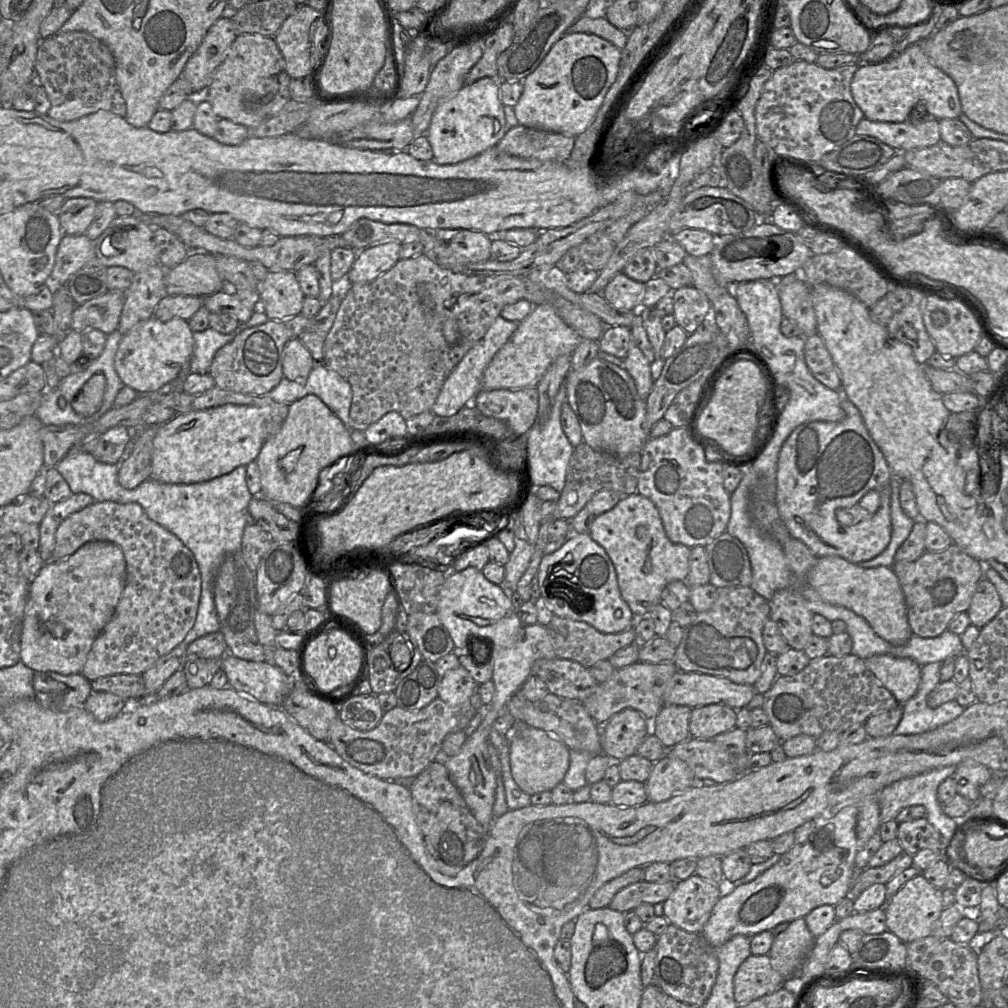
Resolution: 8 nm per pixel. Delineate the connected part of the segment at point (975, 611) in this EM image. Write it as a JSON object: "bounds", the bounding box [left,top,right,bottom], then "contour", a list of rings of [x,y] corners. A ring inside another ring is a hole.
{"bounds":[967,578,1002,629],"contour":[[[981,578],[967,611],[971,625],[981,629],[1002,609],[1002,602],[995,586]]]}

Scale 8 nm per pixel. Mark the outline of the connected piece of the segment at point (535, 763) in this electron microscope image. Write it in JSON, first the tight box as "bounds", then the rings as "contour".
{"bounds":[509,723,570,796],"contour":[[[517,723],[509,736],[511,772],[518,786],[530,796],[551,791],[562,783],[570,765],[569,748],[544,730]]]}

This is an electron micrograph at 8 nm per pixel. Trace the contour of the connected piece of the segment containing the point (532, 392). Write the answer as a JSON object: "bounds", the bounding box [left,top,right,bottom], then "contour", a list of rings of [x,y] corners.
{"bounds":[470,387,539,436],"contour":[[[536,387],[481,390],[470,404],[484,416],[506,423],[514,436],[521,436],[537,421],[539,394]]]}

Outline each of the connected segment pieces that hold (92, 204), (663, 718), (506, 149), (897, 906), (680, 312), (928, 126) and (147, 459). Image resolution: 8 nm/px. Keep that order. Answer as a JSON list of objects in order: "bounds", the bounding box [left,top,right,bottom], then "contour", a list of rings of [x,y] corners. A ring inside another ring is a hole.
[{"bounds":[57,198,97,236],"contour":[[[69,198],[57,212],[63,235],[79,236],[94,219],[97,202],[91,198]]]},{"bounds":[651,706,692,749],"contour":[[[664,706],[651,720],[651,732],[666,749],[691,738],[689,723],[692,708],[687,706]]]},{"bounds":[495,125,575,161],"contour":[[[517,125],[510,128],[495,146],[498,151],[519,158],[566,161],[575,137]]]},{"bounds":[884,874,943,943],"contour":[[[919,874],[907,881],[884,906],[888,931],[904,943],[930,936],[943,909],[942,890],[934,887]]]},{"bounds":[672,285,711,335],"contour":[[[693,285],[673,290],[672,298],[676,324],[688,335],[693,334],[709,319],[711,302],[703,292]]]},{"bounds":[857,114,941,152],"contour":[[[910,114],[904,122],[860,120],[857,135],[868,135],[893,147],[897,152],[906,152],[932,146],[941,141],[939,120],[918,121],[921,116]]]},{"bounds":[118,425,159,489],"contour":[[[159,425],[145,427],[136,438],[132,453],[121,463],[118,469],[118,482],[123,488],[134,489],[150,478],[153,440],[159,427]]]}]

